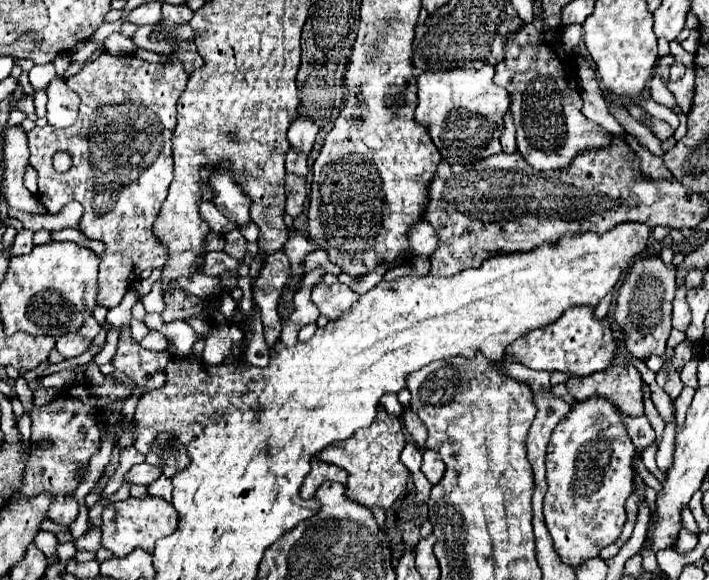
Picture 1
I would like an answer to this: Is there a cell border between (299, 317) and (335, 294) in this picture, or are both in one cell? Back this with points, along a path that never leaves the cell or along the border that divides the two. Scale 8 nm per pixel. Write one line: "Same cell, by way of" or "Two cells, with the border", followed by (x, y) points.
Two cells, with the border (320, 314), (317, 306), (311, 301), (311, 291), (319, 281), (322, 281)

